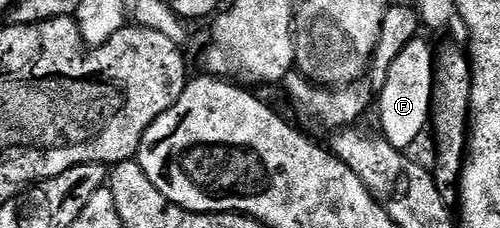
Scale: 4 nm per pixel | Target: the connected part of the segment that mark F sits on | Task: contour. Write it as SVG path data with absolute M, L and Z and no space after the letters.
M421 37L409 42L402 53L397 55L389 75L377 93L376 110L379 109L380 132L391 146L408 150L426 130L430 120L432 79L434 77L434 52Z

